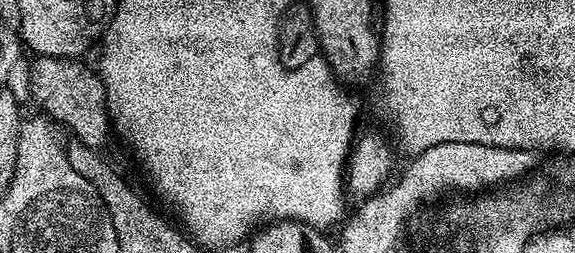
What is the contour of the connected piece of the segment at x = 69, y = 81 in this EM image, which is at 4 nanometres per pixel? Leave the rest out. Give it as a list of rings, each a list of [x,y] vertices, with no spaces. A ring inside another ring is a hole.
[[[35,56],[31,64],[31,96],[42,111],[58,125],[64,124],[74,139],[96,150],[102,149],[113,125],[107,112],[107,91],[103,78],[94,67],[86,68],[79,58]]]

